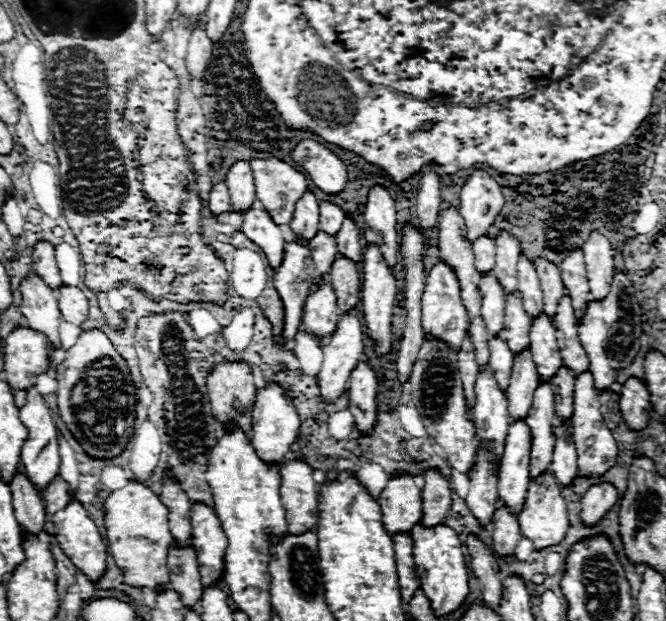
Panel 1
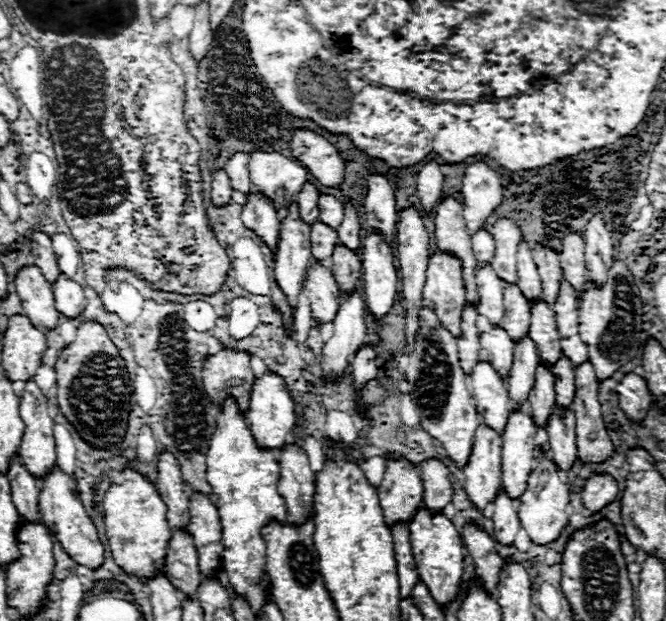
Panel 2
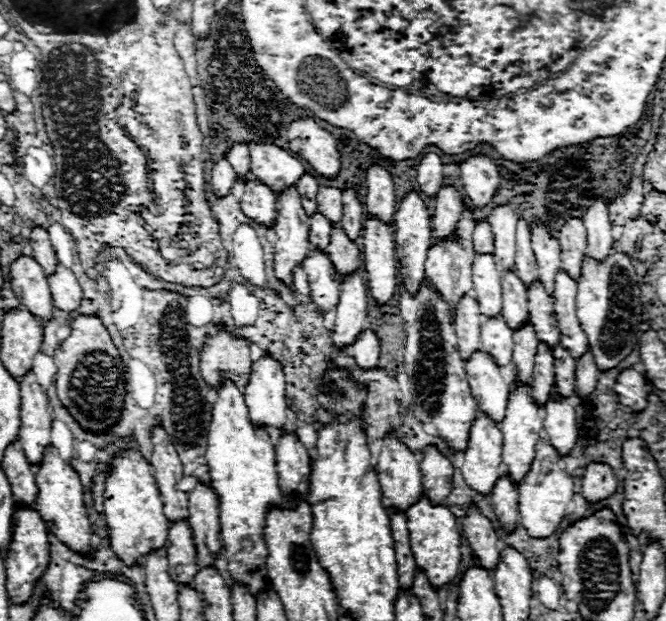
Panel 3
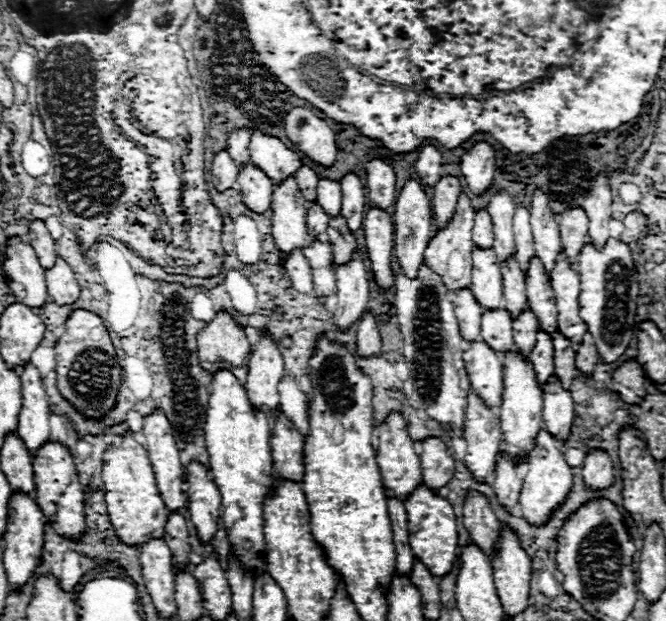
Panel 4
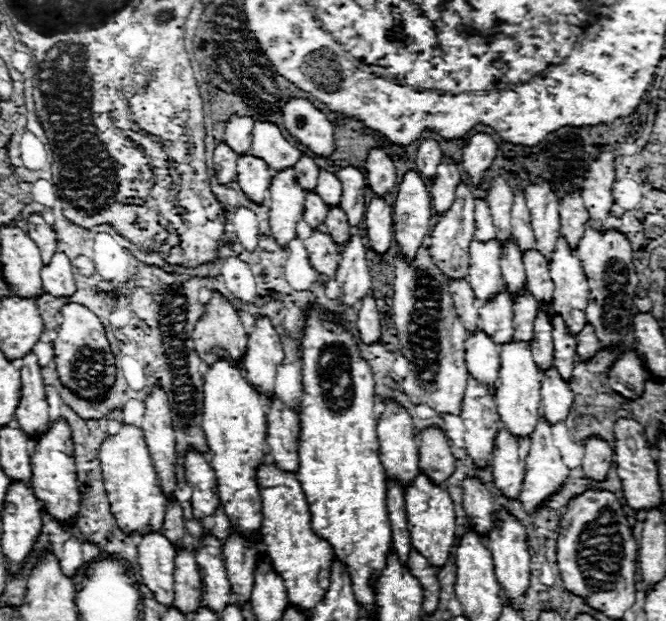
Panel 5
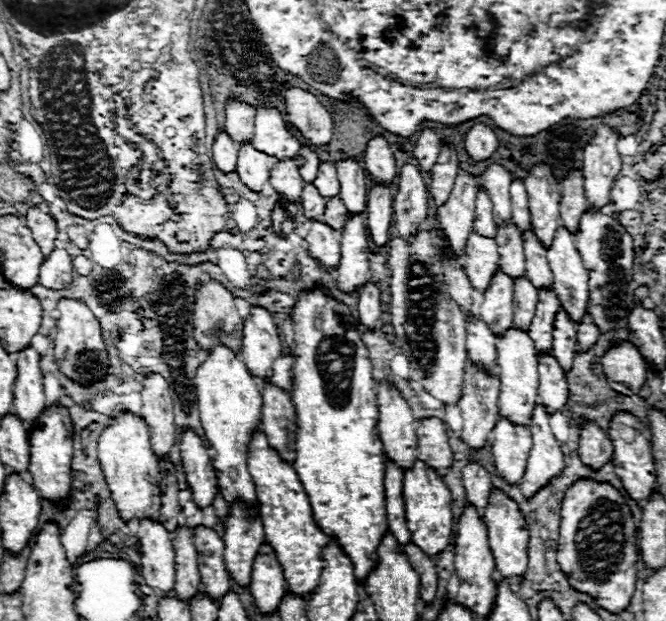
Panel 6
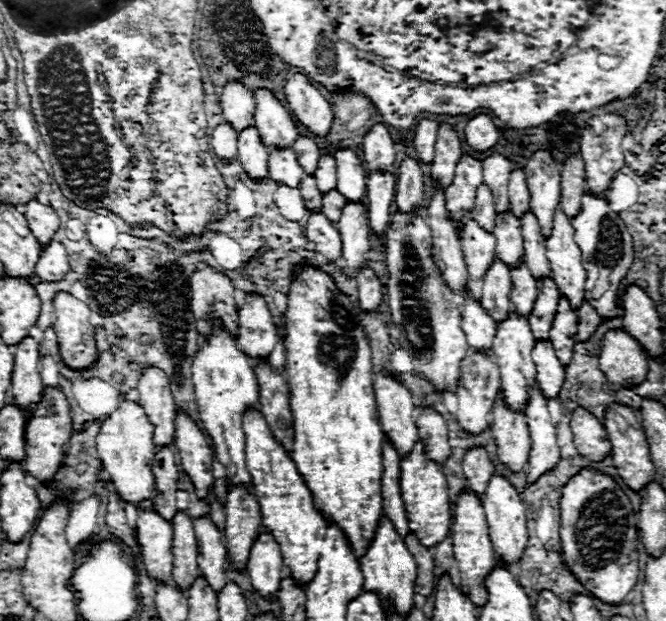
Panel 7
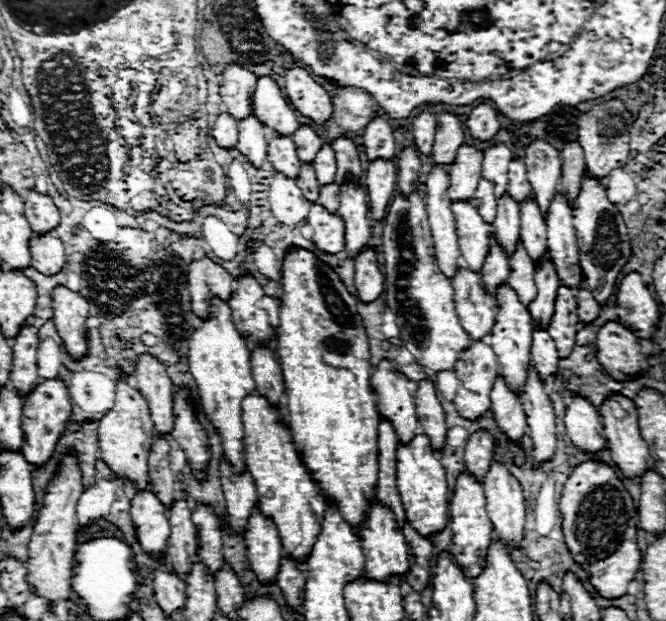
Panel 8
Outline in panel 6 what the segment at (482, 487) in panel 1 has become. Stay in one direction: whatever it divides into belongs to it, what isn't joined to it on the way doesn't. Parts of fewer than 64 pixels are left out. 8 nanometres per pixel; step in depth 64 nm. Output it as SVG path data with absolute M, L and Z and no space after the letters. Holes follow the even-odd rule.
M470 362L466 364L464 388L462 398L458 400L458 408L464 420L462 442L468 444L470 448L480 450L486 444L496 422L500 420L498 392L500 392L500 380L496 376L472 368Z

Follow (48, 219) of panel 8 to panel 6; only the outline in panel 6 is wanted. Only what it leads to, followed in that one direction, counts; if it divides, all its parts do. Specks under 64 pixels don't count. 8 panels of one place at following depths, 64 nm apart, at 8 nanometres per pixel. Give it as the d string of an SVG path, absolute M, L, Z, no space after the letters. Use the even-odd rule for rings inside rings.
M30 208L26 214L26 226L32 230L32 238L36 238L44 258L48 258L48 252L52 252L56 246L56 234L58 234L54 218L42 212L40 208Z

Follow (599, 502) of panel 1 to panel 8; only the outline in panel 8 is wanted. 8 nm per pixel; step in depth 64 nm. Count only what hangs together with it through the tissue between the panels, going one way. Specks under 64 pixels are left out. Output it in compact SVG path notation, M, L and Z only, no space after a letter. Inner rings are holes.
M574 398L568 404L564 424L566 424L566 432L576 448L582 448L592 454L606 448L608 440L604 436L604 426L602 426L600 414L596 414L596 408L588 400Z

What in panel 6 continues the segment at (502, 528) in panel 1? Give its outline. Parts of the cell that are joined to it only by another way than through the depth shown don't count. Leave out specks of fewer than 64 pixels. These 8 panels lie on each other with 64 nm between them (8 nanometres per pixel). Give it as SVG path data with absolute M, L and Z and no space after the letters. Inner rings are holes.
M500 420L492 432L492 456L498 476L518 486L526 470L526 458L532 448L532 436L528 428L512 426L508 420Z

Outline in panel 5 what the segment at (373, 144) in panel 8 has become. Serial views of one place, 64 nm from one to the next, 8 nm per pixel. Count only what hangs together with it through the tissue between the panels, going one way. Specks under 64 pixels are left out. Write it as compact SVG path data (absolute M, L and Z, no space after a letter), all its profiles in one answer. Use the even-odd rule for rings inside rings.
M374 148L368 154L368 160L364 164L366 168L366 182L368 188L378 198L388 198L396 192L396 170L394 162L382 148Z

